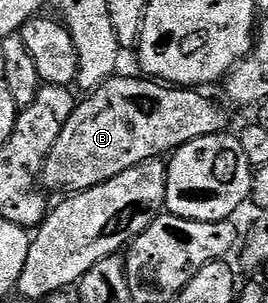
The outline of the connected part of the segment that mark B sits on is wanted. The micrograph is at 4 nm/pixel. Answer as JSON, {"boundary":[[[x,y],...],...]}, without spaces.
{"boundary":[[[113,77],[105,81],[97,91],[87,92],[77,102],[74,113],[66,121],[66,125],[62,129],[62,133],[58,133],[58,141],[54,141],[54,149],[50,149],[50,153],[44,162],[44,174],[42,176],[42,187],[45,192],[64,191],[65,196],[77,195],[80,191],[90,189],[94,185],[102,185],[106,181],[110,181],[110,177],[118,177],[118,173],[126,173],[126,169],[134,169],[134,165],[142,165],[147,163],[149,159],[160,159],[161,157],[171,156],[172,152],[178,150],[182,145],[186,145],[190,141],[194,141],[198,137],[210,137],[211,135],[222,135],[229,130],[228,115],[211,99],[210,96],[204,95],[203,90],[193,89],[190,87],[177,87],[175,85],[165,85],[159,81],[153,81],[148,77],[139,77],[140,79],[120,79],[121,77]]]}

